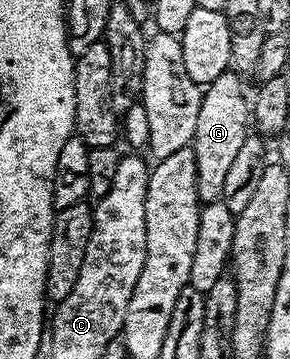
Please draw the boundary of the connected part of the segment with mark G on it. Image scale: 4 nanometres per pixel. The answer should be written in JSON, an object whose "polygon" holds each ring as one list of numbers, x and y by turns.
{"polygon":[[226,71,201,94,199,120,195,122,191,148,195,151,197,197,202,205,221,200,235,154,243,147,243,139,251,133,251,101,248,96,245,98,245,85,240,80,244,81,236,72]]}

